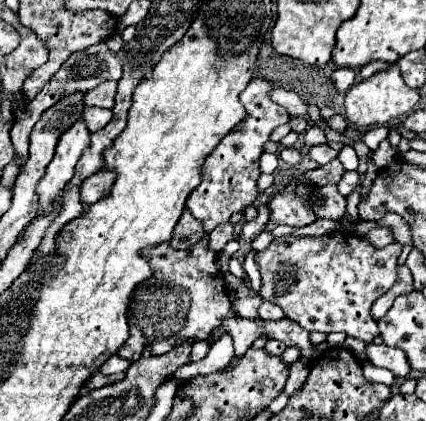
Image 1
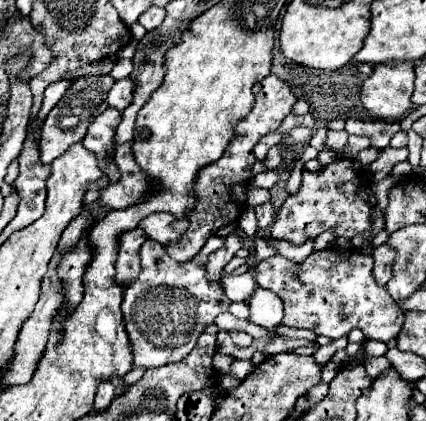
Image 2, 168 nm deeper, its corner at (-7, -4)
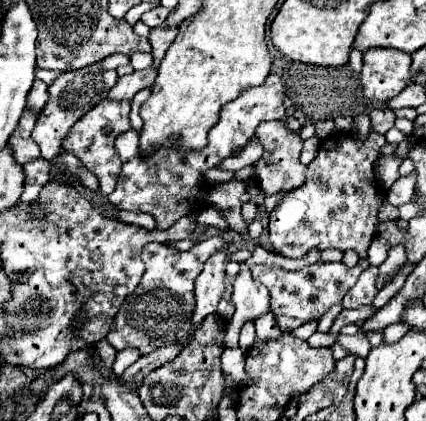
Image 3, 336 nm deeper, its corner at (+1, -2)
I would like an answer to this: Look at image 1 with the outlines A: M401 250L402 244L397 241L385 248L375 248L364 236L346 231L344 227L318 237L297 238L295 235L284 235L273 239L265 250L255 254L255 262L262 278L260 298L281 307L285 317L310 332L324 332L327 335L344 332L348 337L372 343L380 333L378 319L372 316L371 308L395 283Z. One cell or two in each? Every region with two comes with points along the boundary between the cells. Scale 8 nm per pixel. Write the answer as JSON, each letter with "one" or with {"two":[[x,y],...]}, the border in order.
{"A":"one"}

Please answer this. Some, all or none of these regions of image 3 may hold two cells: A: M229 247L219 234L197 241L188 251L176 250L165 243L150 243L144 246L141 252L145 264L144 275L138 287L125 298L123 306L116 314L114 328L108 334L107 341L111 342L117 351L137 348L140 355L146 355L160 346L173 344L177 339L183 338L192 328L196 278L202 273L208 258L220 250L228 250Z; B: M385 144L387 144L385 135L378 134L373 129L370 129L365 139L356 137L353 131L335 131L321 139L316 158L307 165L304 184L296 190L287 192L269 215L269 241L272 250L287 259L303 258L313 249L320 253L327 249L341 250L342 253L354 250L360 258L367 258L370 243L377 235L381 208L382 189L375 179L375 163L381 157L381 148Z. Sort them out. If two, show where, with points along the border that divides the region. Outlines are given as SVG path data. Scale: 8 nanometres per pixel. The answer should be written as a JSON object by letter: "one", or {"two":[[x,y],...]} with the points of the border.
{"A":"one","B":"one"}

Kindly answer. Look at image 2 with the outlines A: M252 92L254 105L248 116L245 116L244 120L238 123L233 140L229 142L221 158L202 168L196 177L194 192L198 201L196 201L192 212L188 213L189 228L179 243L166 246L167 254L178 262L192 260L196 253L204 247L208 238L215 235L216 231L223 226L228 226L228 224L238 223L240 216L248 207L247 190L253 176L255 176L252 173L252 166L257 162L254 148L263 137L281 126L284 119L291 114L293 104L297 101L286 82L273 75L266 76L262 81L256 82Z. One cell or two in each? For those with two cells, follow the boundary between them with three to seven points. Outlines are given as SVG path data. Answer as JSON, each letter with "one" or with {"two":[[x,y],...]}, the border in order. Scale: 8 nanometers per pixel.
{"A":"one"}

